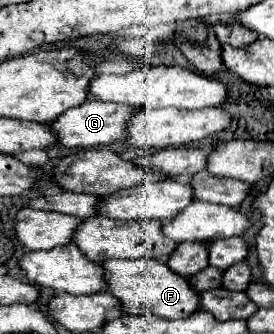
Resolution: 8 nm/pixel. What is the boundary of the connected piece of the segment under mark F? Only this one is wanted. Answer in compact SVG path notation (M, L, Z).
M156 258L138 260L106 260L108 292L122 302L122 310L128 314L154 314L158 318L188 318L200 310L200 294L188 284L188 278L176 276L166 262Z

